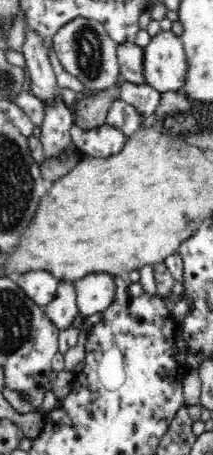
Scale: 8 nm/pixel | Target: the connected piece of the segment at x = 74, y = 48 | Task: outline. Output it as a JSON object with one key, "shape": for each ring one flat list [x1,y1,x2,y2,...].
{"shape":[[83,16,73,18,54,34,52,43,62,68,68,74,76,76,85,89,106,90,114,87,120,76,116,58,117,43,110,38,100,22]]}

